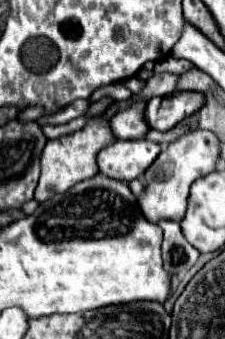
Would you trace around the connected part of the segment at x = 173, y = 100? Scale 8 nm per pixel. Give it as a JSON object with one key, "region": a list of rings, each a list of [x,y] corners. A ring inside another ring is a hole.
{"region":[[[176,91],[168,97],[154,97],[146,105],[146,123],[150,129],[156,131],[168,131],[174,125],[178,125],[182,119],[196,113],[204,103],[204,97],[200,93],[190,91]]]}

